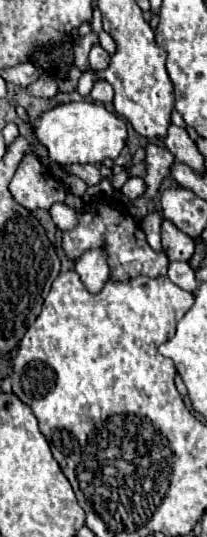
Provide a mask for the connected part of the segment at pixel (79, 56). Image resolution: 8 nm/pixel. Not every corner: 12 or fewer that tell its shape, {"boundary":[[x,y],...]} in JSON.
{"boundary":[[94,32],[74,44],[74,64],[82,72],[92,72],[88,52],[98,36]]}

